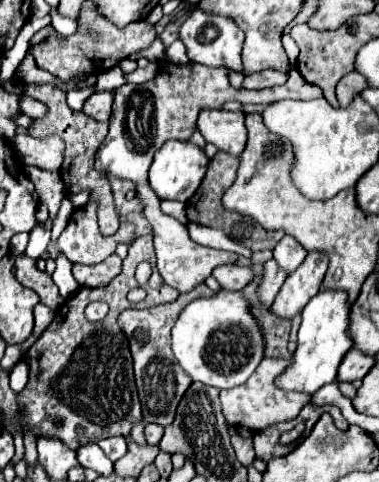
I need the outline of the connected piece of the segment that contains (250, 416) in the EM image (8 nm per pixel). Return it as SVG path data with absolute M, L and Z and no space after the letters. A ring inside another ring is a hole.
M265 357L261 361L261 365L257 367L257 371L247 379L247 383L221 391L221 405L223 405L223 415L225 415L227 423L231 423L235 427L247 427L253 433L257 433L257 431L261 431L261 429L265 429L273 423L295 419L299 415L299 411L309 403L311 395L301 393L301 391L285 391L285 389L279 389L275 385L275 379L289 365L291 365L289 359L269 359L269 357Z

